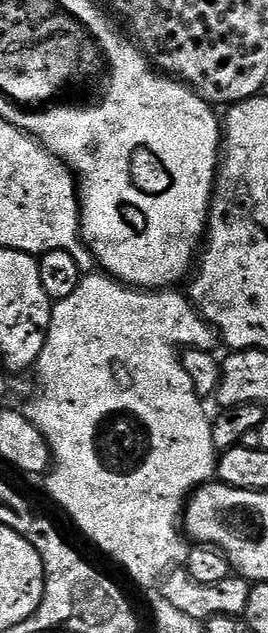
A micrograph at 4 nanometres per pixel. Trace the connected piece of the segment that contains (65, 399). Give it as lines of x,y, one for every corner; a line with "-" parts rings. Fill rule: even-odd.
88,274
81,279
78,290
70,294
70,298
62,298
55,301
52,306
52,317
50,318
50,330
46,334
46,342
42,346
42,354
38,365
40,372
40,389
32,400
32,405
26,408
29,420
38,426
42,438
52,451
54,467
47,473
44,482
51,498
68,514
69,518
76,524
77,528
106,555
123,564
129,576
140,586
150,588
164,578
165,574
173,567
183,563
189,554
182,531
183,511
186,507
188,497
209,483
216,473
216,461
218,453
213,444
212,420
208,416
203,404
203,397
197,394
193,379
186,373
183,359
178,355
177,345
181,340
212,340
217,331
196,311
191,299
187,295
179,296
176,290
141,290
131,286
125,286
118,280
112,279
107,274
-
117,415
134,417
140,426
140,434
136,434
136,442
140,446
128,444
128,452
102,452
102,448
96,448
96,426
101,418

